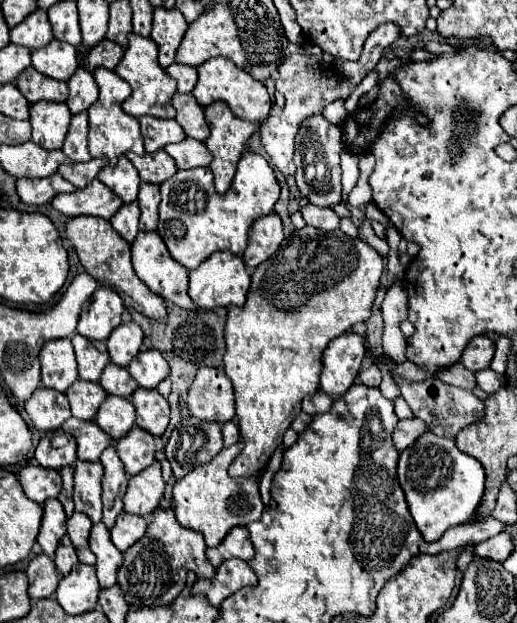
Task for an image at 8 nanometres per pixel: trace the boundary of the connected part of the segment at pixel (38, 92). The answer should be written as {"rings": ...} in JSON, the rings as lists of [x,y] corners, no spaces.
{"rings":[[[33,66],[23,70],[23,74],[17,78],[17,88],[29,100],[29,104],[35,104],[41,100],[51,100],[51,102],[67,100],[67,82],[51,80],[39,74]]]}

